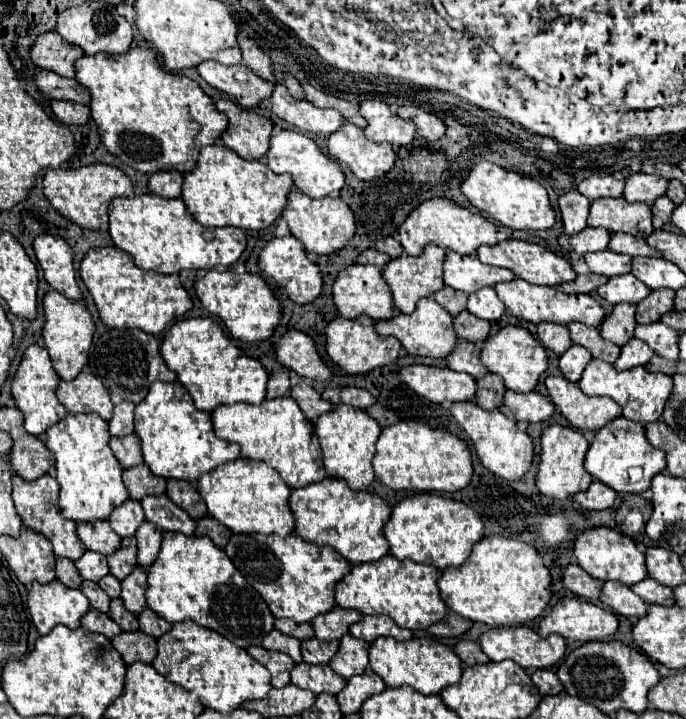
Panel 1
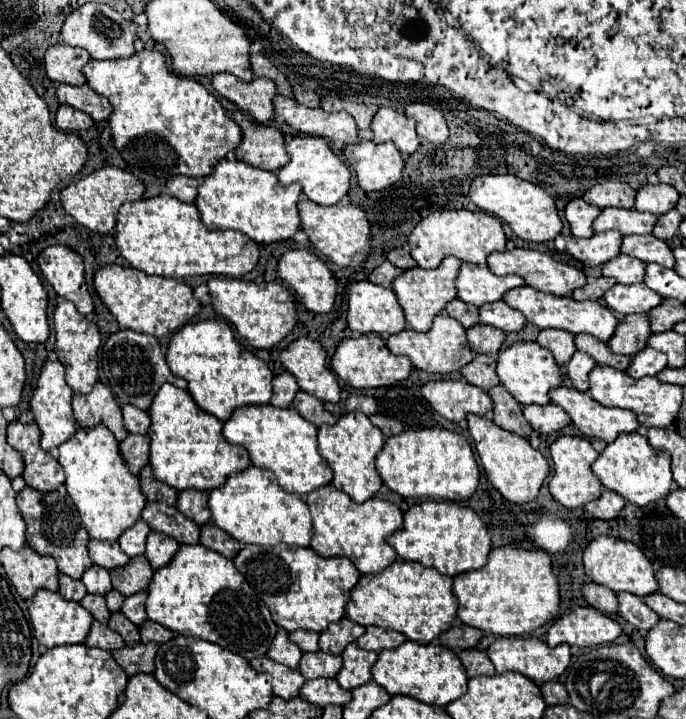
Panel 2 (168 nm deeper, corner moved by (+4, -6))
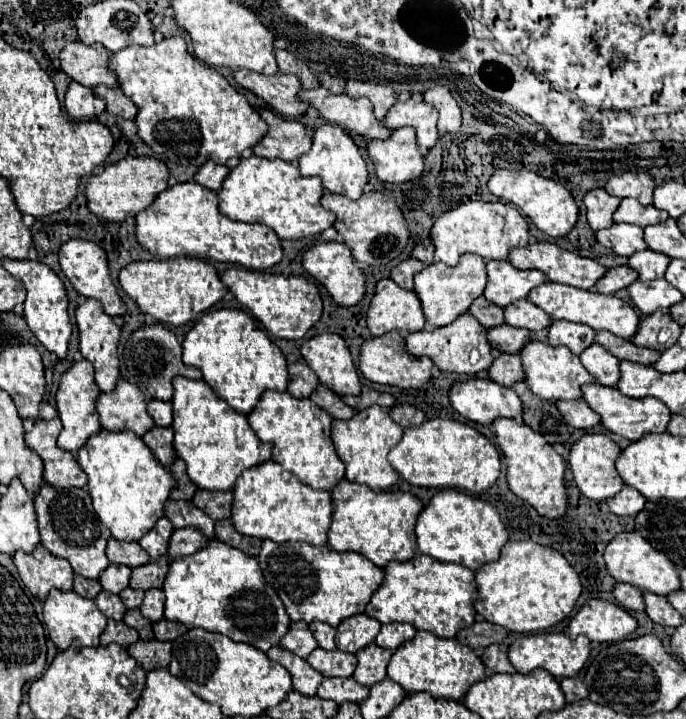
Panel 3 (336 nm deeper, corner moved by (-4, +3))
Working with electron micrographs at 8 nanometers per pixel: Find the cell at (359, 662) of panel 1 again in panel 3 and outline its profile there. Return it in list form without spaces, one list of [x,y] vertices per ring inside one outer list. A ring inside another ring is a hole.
[[[375,644],[361,648],[357,652],[357,670],[353,672],[353,678],[367,688],[373,686],[375,682],[381,682],[387,676],[385,668],[391,660],[391,654],[393,654],[391,650]]]

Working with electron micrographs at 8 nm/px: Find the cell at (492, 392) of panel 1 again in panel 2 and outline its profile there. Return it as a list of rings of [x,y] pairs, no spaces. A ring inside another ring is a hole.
[[[497,385],[489,391],[493,403],[495,403],[495,409],[493,409],[493,421],[503,427],[505,431],[511,431],[511,433],[517,433],[521,437],[529,437],[533,433],[533,427],[527,423],[527,419],[523,417],[523,407],[521,403],[517,403],[509,391],[503,387],[503,385]]]

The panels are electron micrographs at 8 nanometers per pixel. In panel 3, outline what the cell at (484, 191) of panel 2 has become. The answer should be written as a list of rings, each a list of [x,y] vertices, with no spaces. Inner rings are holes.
[[[495,170],[493,176],[487,182],[487,188],[491,190],[491,194],[495,194],[497,198],[501,198],[503,202],[511,202],[513,206],[517,206],[543,234],[559,238],[559,236],[567,236],[567,232],[575,226],[577,222],[577,214],[579,208],[573,200],[573,196],[569,194],[567,188],[563,188],[561,184],[543,178],[535,172],[529,170]]]

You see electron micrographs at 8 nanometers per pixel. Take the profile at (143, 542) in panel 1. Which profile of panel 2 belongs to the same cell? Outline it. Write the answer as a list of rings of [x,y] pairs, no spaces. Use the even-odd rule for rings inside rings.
[[[153,531],[149,533],[149,539],[147,539],[145,557],[149,559],[153,569],[159,569],[159,567],[165,567],[173,559],[177,549],[179,549],[179,543],[175,539],[169,539],[169,535]]]

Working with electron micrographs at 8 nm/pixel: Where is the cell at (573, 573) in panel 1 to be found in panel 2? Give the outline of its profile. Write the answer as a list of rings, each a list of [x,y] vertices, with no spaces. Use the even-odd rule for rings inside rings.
[[[587,583],[583,585],[583,597],[587,599],[587,603],[595,609],[599,609],[601,613],[619,613],[619,605],[617,605],[617,593],[603,587],[603,585],[595,585],[595,583]]]

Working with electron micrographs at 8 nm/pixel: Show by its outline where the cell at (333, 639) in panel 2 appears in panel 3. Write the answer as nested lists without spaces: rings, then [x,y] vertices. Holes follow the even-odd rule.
[[[357,614],[353,618],[345,618],[341,626],[337,626],[337,648],[343,652],[355,654],[357,650],[371,644],[381,628],[381,622],[369,618],[367,614]]]

